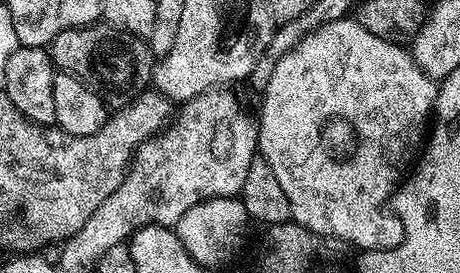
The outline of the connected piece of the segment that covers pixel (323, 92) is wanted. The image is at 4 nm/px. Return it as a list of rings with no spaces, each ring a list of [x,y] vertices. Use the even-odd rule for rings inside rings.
[[[344,17],[324,23],[316,27],[313,33],[306,36],[304,43],[296,45],[292,51],[287,51],[275,63],[271,76],[267,79],[267,88],[263,91],[263,108],[257,118],[257,151],[273,169],[281,189],[285,189],[285,197],[289,197],[291,219],[315,234],[327,235],[335,238],[340,244],[352,243],[358,249],[375,249],[380,246],[379,238],[383,235],[383,206],[388,206],[389,200],[399,190],[401,184],[408,178],[413,164],[420,158],[425,147],[425,140],[429,135],[429,124],[433,119],[435,98],[439,96],[436,80],[429,78],[423,70],[415,64],[410,50],[403,51],[398,42],[382,39],[369,29],[365,29],[358,21],[351,17]]]

